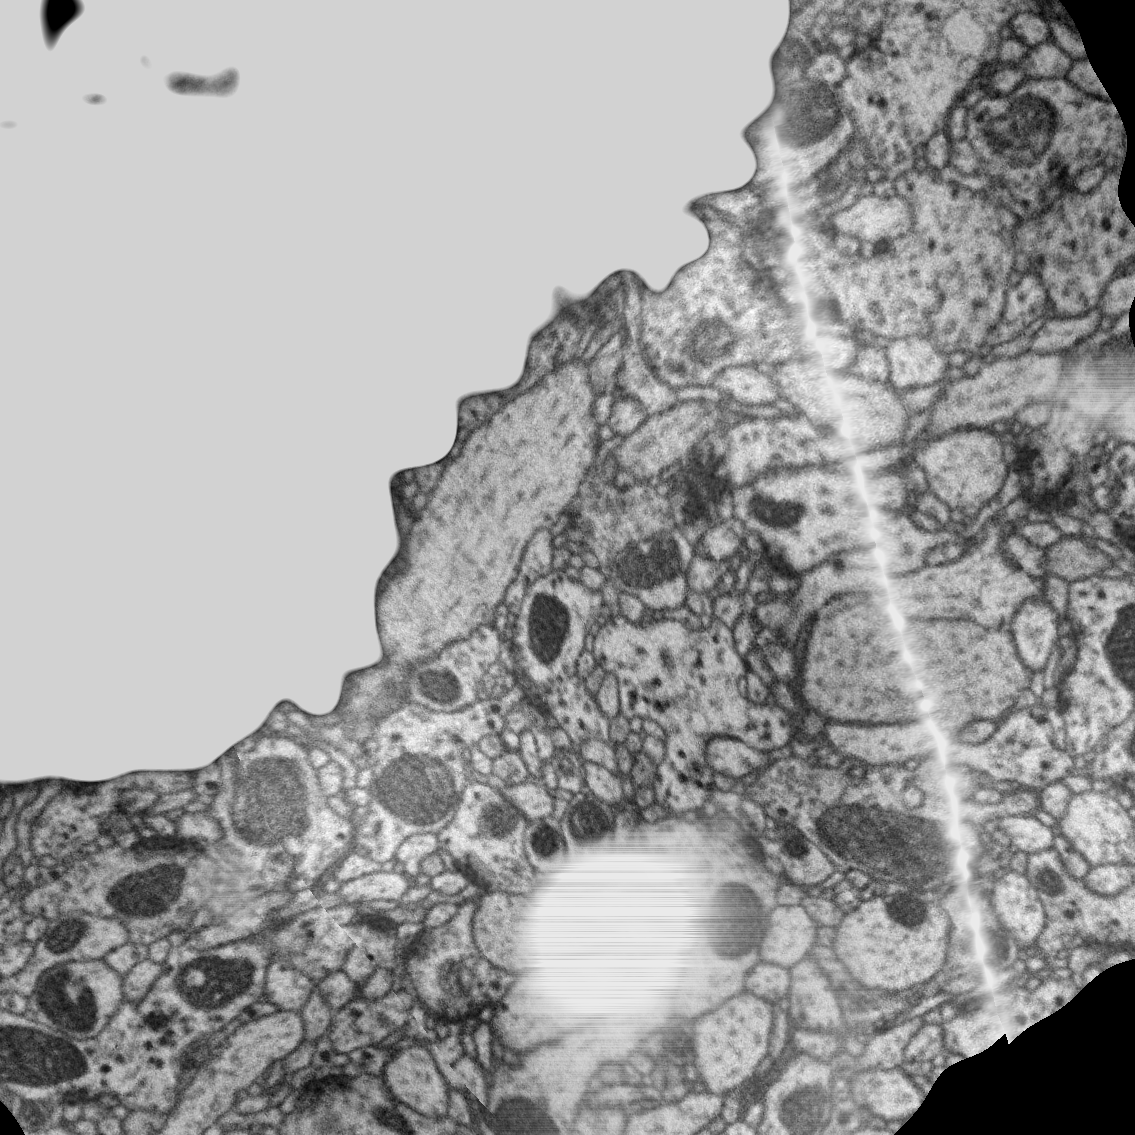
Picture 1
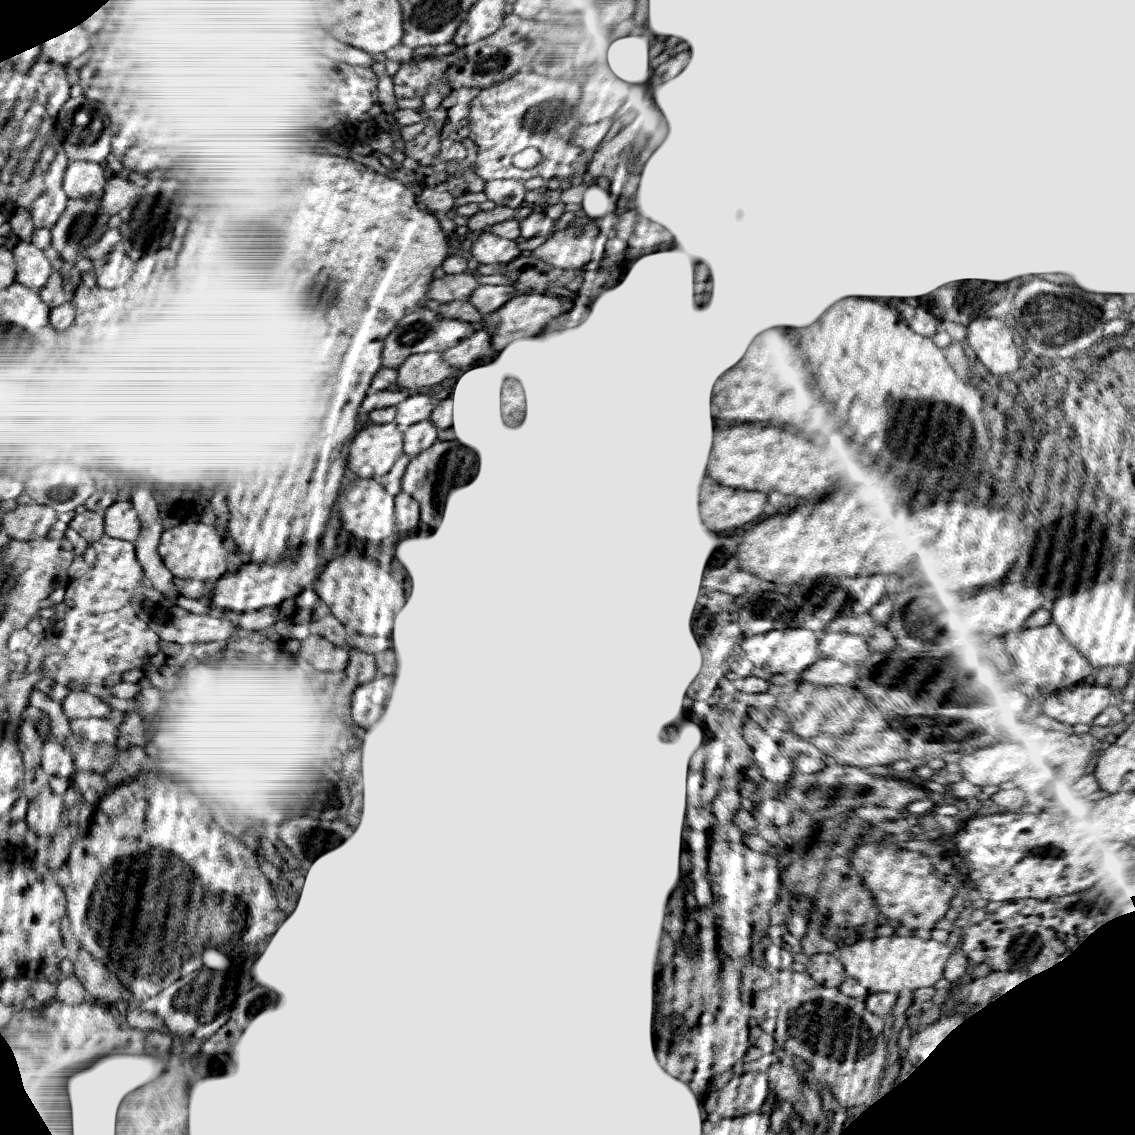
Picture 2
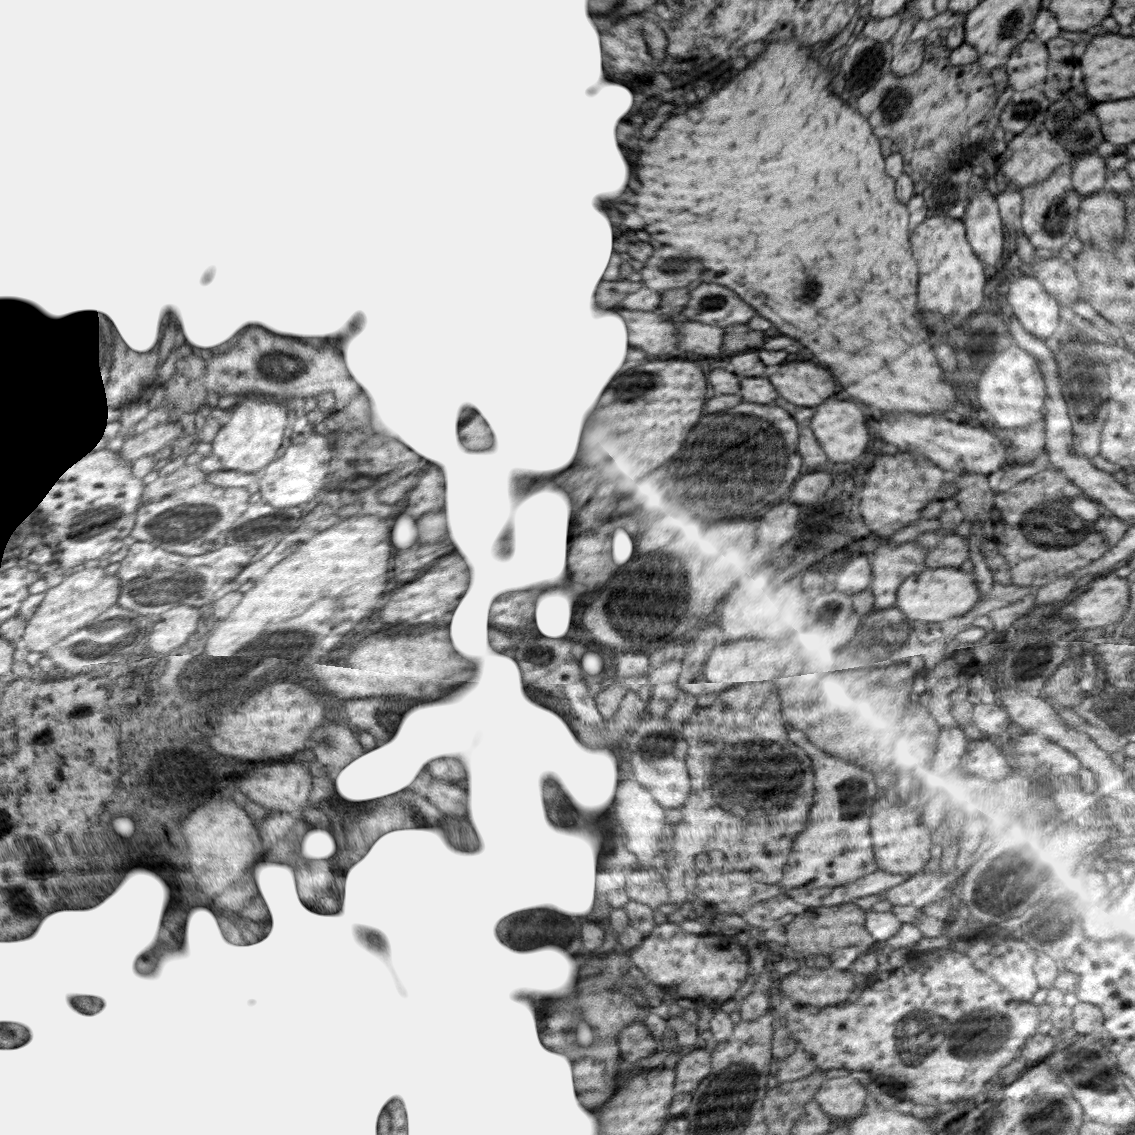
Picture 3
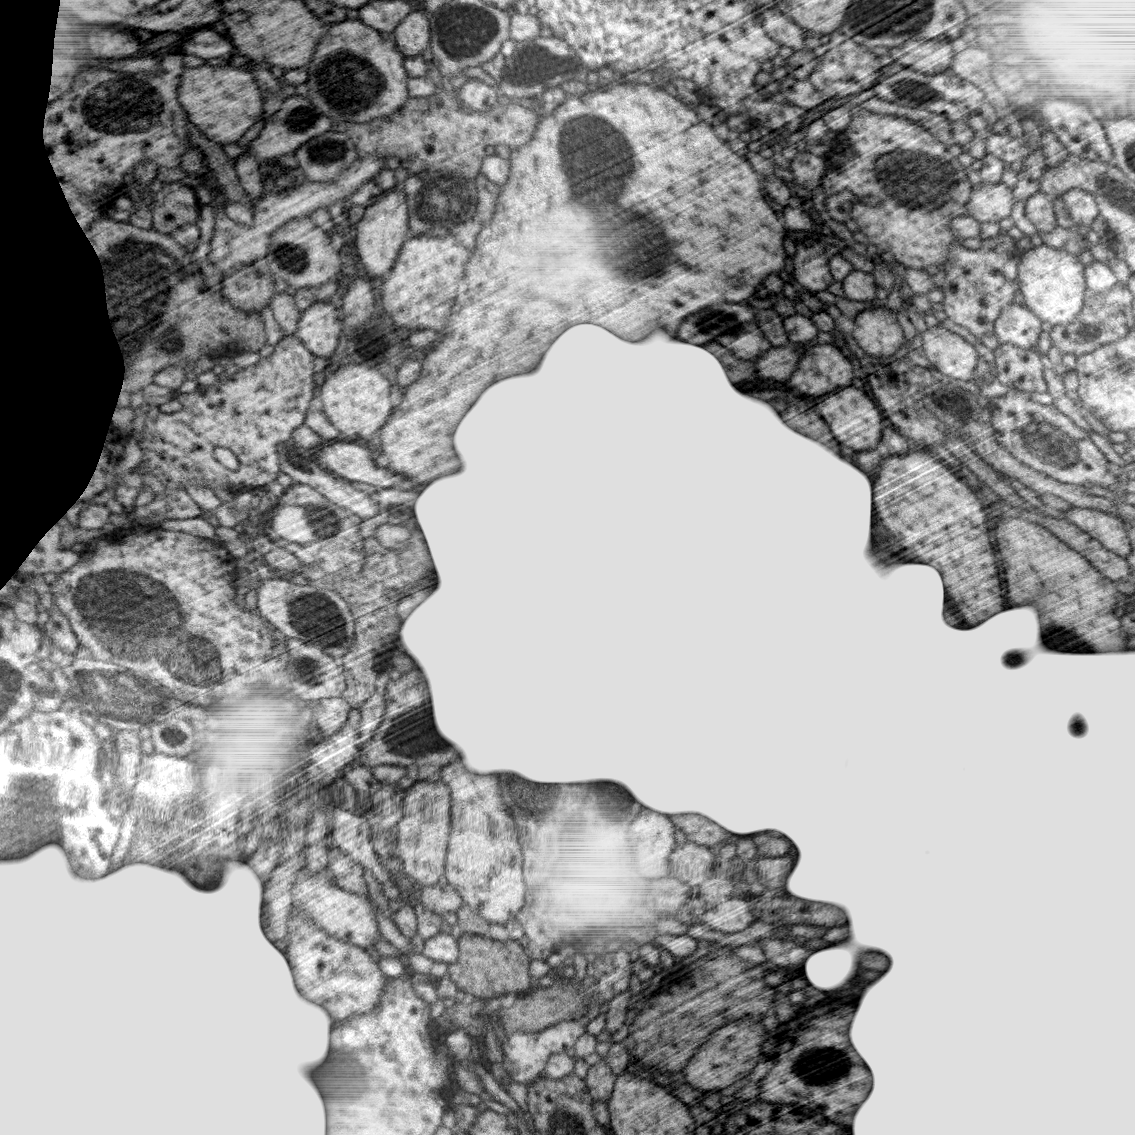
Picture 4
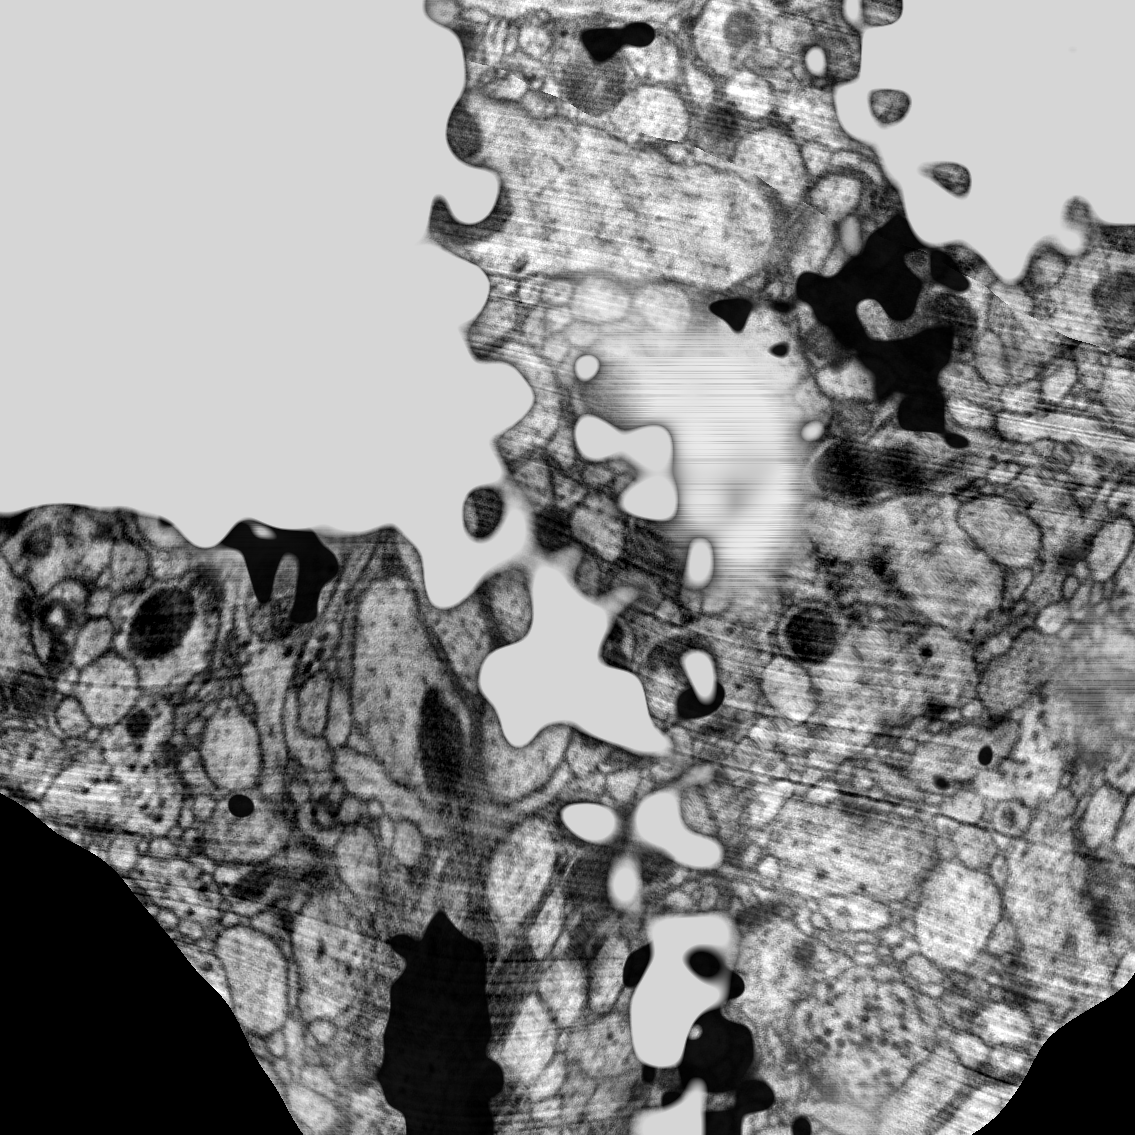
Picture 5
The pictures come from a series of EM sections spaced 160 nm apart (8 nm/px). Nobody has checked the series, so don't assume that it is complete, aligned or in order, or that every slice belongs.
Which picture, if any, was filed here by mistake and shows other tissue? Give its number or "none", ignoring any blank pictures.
1

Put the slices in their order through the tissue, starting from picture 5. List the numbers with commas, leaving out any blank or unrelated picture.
5, 4, 2, 3

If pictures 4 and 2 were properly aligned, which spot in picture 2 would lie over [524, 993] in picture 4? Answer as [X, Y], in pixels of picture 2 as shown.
[688, 953]

